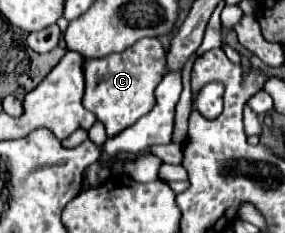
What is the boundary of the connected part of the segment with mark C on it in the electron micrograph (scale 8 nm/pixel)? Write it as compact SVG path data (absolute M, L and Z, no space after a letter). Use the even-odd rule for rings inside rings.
M145 38L127 48L123 54L101 60L85 60L85 96L83 104L105 126L109 138L133 126L155 104L155 88L165 76L165 50L157 38Z

